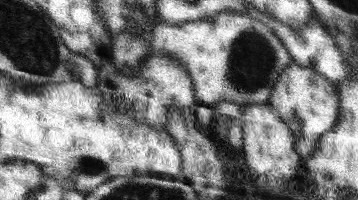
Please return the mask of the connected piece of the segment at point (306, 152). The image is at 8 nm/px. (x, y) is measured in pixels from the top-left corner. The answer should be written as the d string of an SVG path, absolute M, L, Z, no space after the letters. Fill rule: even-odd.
M294 61L282 69L277 77L268 103L280 119L290 119L290 125L298 125L300 139L294 140L294 149L303 159L316 151L320 137L334 129L339 117L340 96L337 86L314 69L302 67Z

